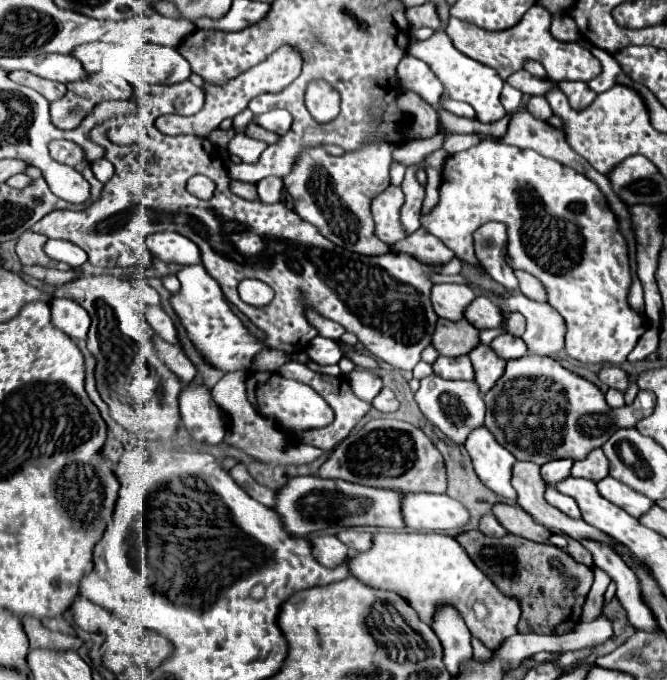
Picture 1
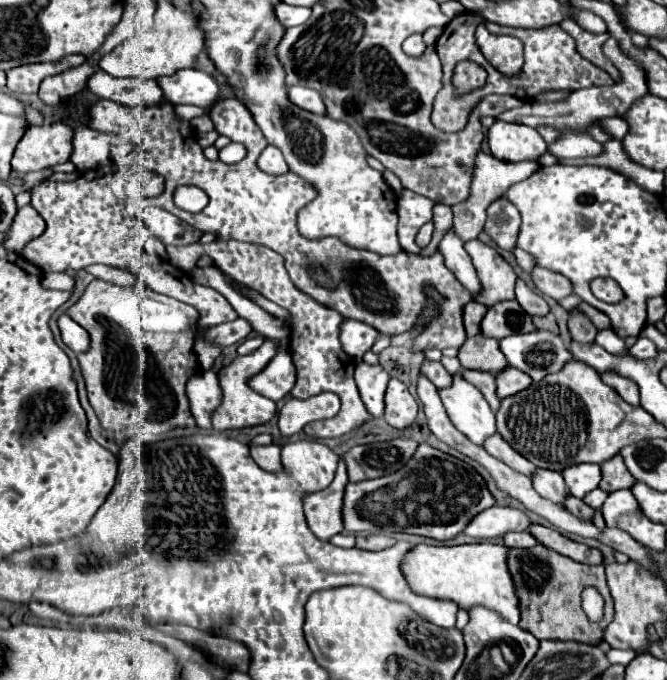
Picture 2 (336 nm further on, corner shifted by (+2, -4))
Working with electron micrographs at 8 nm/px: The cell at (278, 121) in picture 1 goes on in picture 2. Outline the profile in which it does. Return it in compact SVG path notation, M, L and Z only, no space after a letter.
M291 86L289 96L291 96L291 102L301 106L303 110L309 110L315 114L325 114L325 104L317 90L311 90L305 86Z

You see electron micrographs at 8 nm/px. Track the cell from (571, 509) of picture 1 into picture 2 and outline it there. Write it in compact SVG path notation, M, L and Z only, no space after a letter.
M595 488L595 490L591 490L591 492L589 492L589 494L587 494L583 500L585 500L585 502L591 506L591 508L601 508L607 496L609 496L607 492L603 492L603 490Z

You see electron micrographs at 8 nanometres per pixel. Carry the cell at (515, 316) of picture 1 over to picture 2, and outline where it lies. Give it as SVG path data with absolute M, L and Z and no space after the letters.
M521 278L517 280L515 296L517 296L517 302L523 306L523 310L527 310L527 314L531 314L531 316L547 316L549 304L545 302L545 298L541 294L533 292Z

